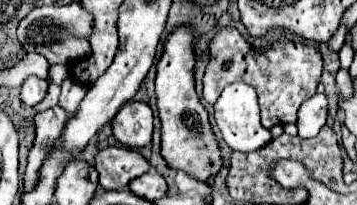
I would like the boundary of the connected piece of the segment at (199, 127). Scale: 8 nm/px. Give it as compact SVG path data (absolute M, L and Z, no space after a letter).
M179 25L165 41L163 55L157 63L155 93L161 119L161 153L171 169L191 173L197 181L207 181L221 169L221 153L217 139L207 121L207 109L201 105L195 93L195 49L193 31L187 25Z

